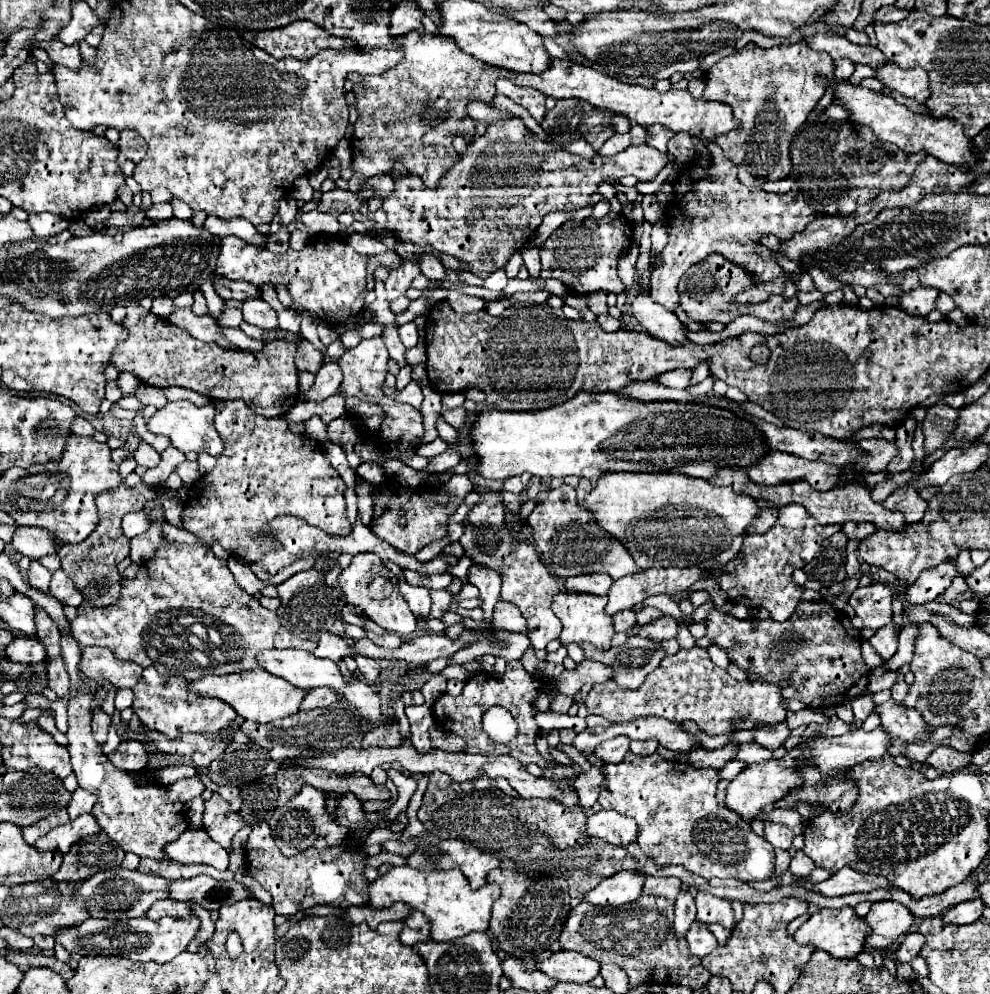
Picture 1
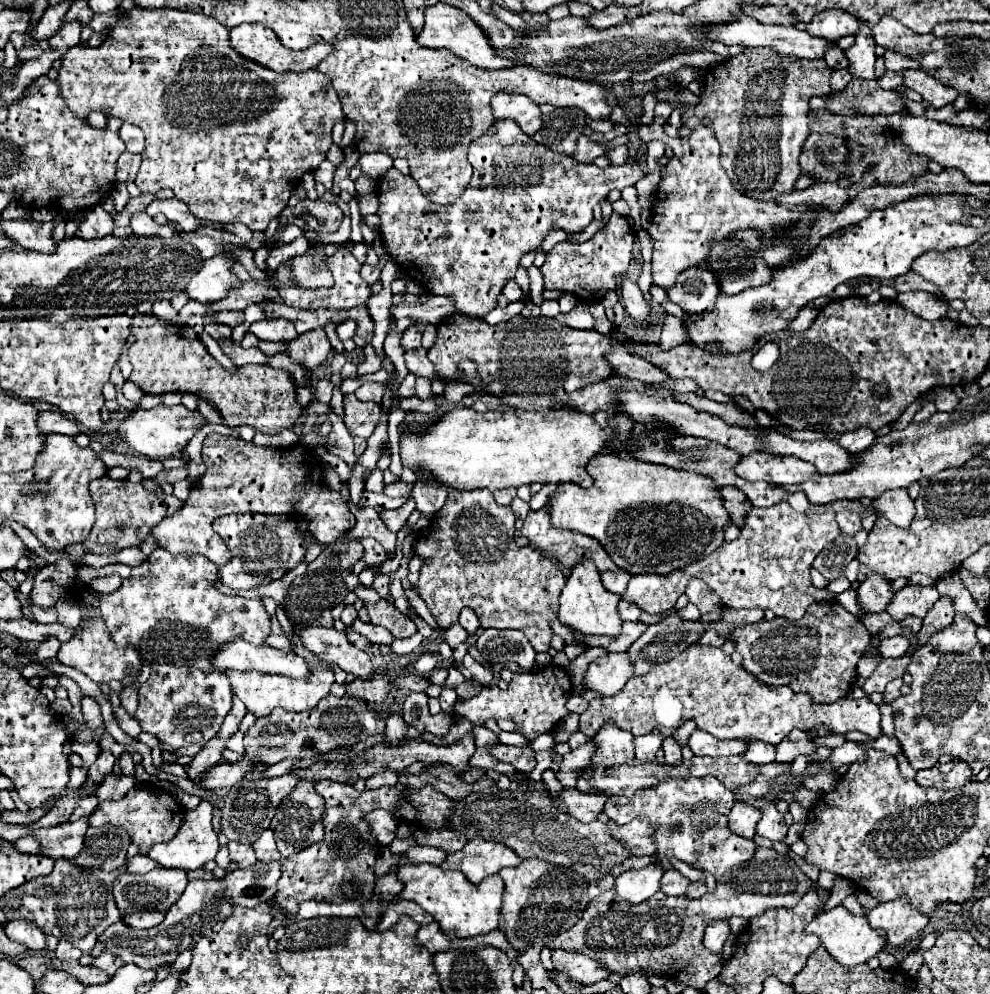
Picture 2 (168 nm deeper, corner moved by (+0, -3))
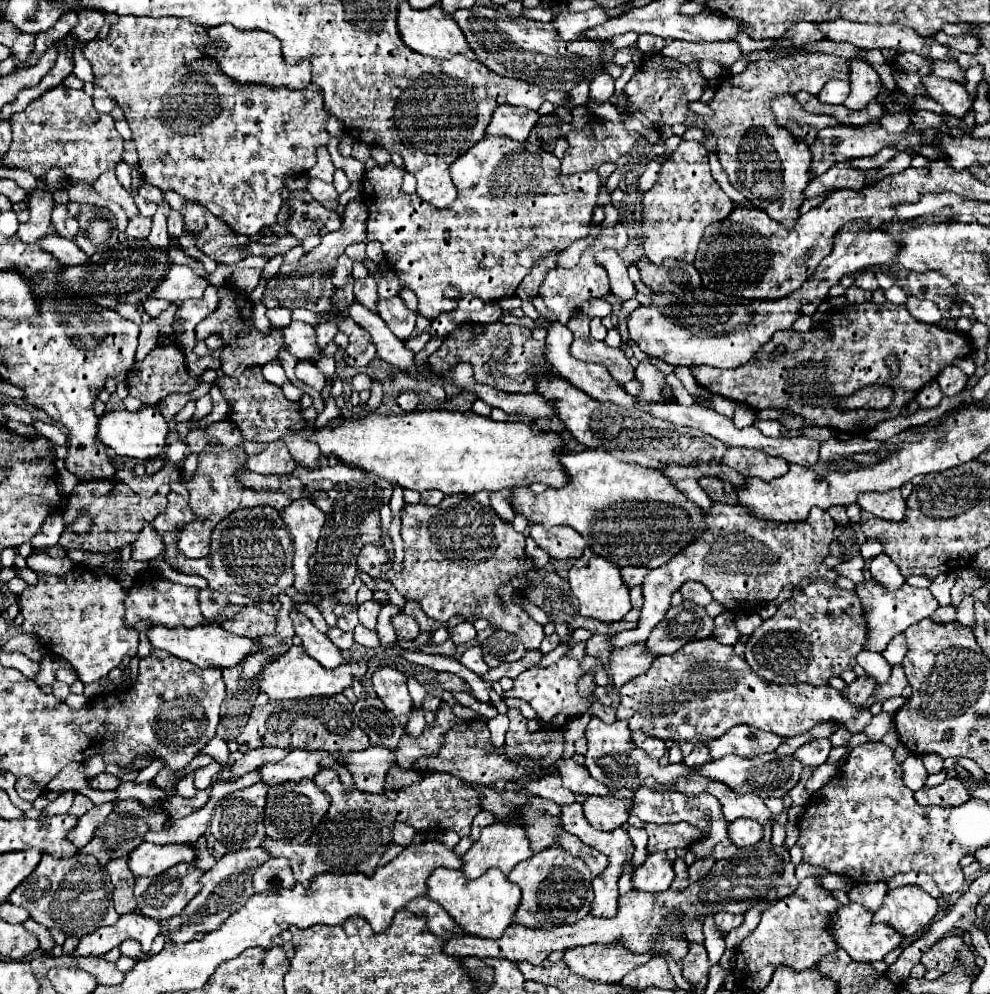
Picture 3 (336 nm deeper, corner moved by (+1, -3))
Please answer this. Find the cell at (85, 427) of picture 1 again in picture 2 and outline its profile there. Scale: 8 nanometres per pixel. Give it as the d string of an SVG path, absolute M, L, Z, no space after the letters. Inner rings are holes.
M40 411L38 415L38 427L44 433L64 433L64 435L80 435L80 427L76 421L64 417L56 411Z

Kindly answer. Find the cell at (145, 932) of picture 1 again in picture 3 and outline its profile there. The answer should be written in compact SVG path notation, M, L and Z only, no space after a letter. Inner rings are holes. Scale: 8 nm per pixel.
M263 847L225 853L217 861L217 865L201 877L203 889L197 893L197 897L191 899L187 909L181 915L165 921L167 939L171 939L173 943L187 943L187 941L195 939L195 933L209 933L209 931L217 929L231 913L235 913L235 909L241 909L247 903L247 899L255 895L253 885L251 885L251 869L255 865L261 865L263 861L267 861L267 857L269 857L269 853Z

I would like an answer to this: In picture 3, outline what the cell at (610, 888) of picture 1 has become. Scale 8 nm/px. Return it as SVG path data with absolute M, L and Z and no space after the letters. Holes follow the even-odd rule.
M651 853L647 861L639 869L635 869L633 887L637 891L661 893L671 887L673 879L675 879L673 861L667 859L667 853Z

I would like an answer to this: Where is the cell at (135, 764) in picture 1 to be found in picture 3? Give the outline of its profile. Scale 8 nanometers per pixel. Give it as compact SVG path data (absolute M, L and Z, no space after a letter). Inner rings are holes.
M103 803L103 805L89 809L83 817L79 817L77 827L67 835L67 839L77 847L77 851L81 851L93 839L95 829L105 821L105 817L111 811L113 811L113 803Z

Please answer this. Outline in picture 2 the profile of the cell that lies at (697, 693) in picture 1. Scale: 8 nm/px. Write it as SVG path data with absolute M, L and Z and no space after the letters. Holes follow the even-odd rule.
M698 645L694 649L688 649L674 657L672 661L664 665L656 665L648 675L630 679L616 695L612 697L598 697L588 703L588 709L580 715L580 731L588 737L596 735L604 725L616 725L620 729L630 731L632 735L646 735L652 731L658 731L662 735L672 735L686 719L694 719L696 725L702 731L712 733L716 739L758 739L766 741L770 745L778 745L792 729L810 731L816 725L824 723L832 733L850 733L850 731L862 731L868 737L876 739L880 737L880 707L874 705L868 697L864 699L852 699L842 697L830 705L812 703L812 699L804 693L794 693L790 687L772 687L766 683L760 683L756 677L744 671L744 667L736 667L728 655L724 655L718 647L712 645Z

